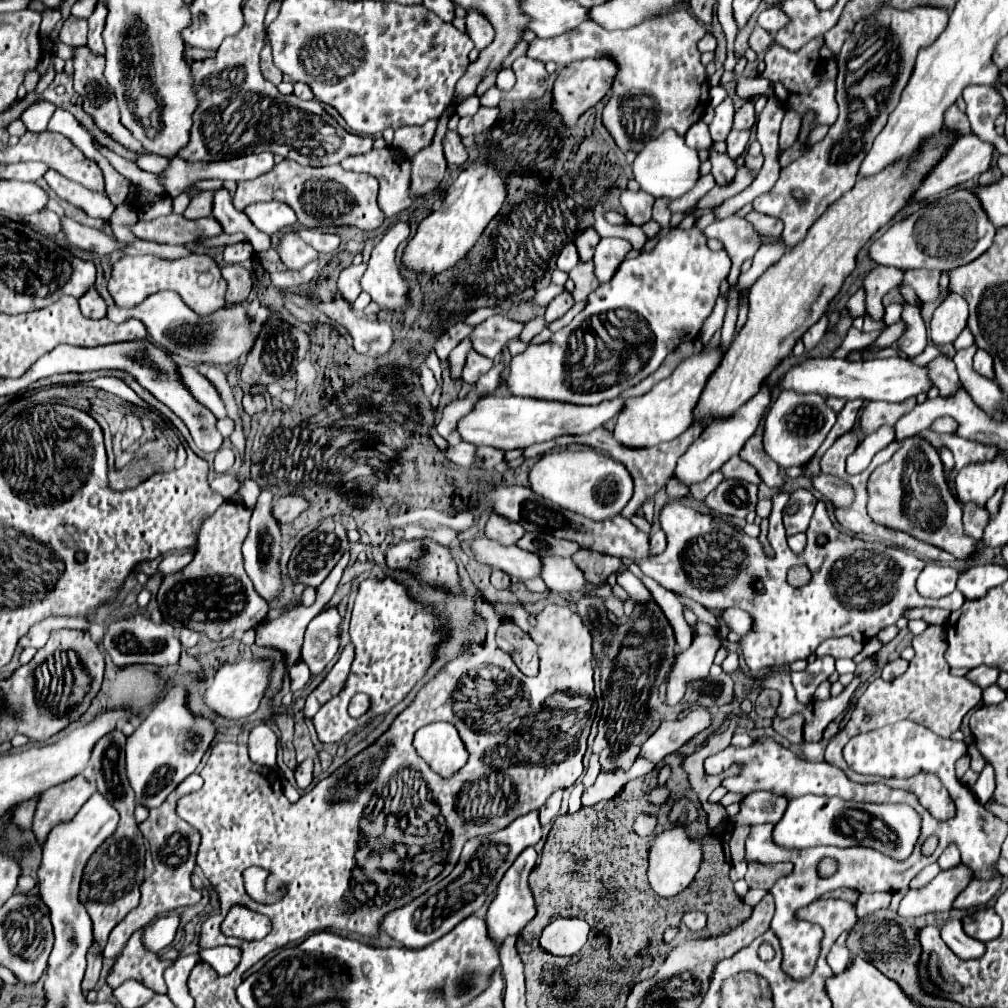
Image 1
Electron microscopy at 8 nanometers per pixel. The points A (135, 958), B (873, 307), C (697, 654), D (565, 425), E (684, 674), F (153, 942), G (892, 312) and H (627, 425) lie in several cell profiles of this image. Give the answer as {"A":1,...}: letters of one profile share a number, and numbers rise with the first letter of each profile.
{"A":1,"B":2,"C":3,"D":4,"E":3,"F":5,"G":6,"H":7}

